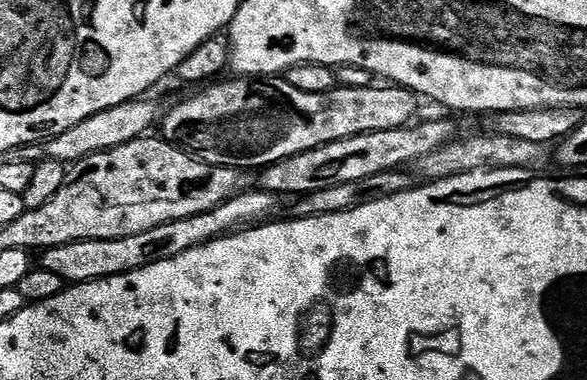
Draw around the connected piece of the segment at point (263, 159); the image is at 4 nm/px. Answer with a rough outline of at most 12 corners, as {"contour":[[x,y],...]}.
{"contour":[[232,76],[184,98],[163,137],[259,171],[409,125],[405,86],[298,92]]}

